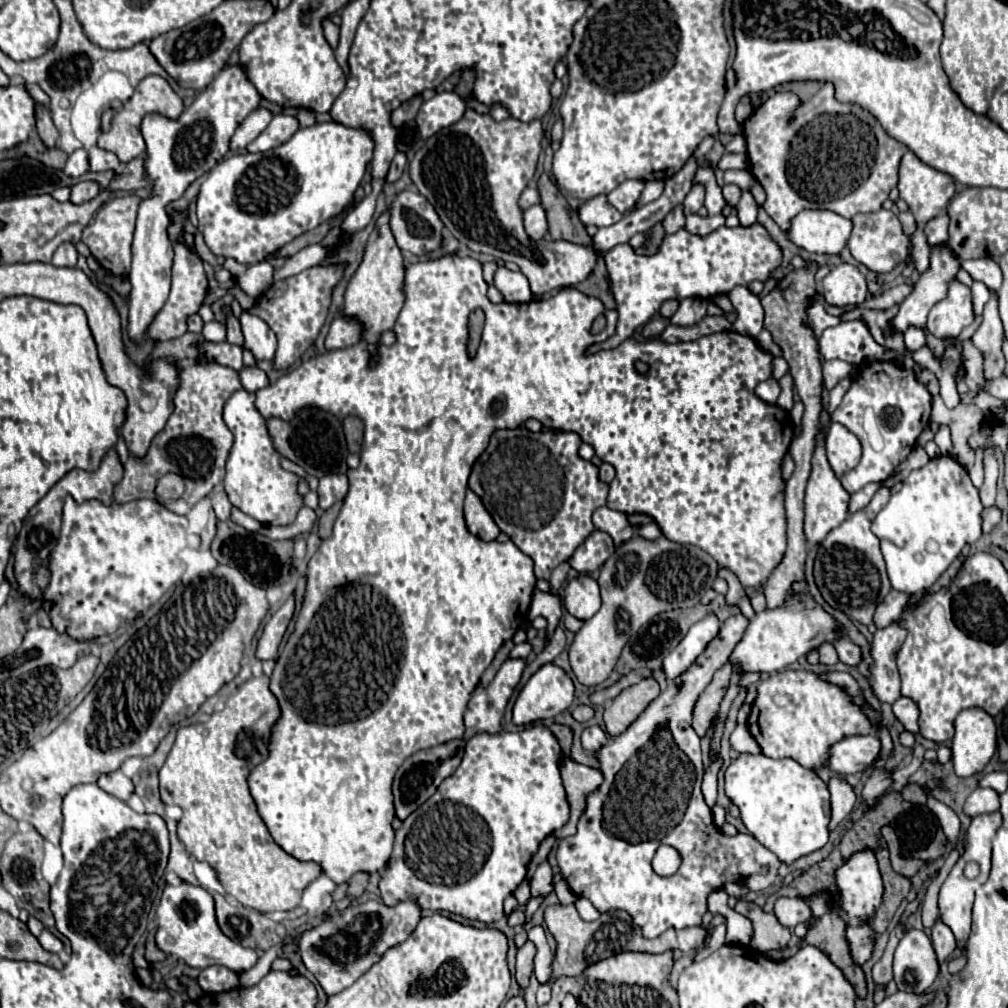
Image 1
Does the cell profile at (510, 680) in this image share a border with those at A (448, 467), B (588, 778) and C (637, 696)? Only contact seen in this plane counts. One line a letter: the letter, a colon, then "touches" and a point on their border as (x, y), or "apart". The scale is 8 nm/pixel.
A: touches (465, 710)
B: apart
C: apart

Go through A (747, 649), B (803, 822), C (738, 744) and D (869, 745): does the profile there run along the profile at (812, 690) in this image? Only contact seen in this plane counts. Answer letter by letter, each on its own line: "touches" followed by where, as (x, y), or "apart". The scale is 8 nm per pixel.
A: touches (778, 670)
B: touches (788, 757)
C: touches (754, 738)
D: touches (841, 740)

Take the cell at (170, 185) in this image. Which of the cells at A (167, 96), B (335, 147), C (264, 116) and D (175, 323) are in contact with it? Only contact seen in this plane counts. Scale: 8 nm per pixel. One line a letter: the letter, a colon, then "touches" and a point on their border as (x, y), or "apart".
A: touches (157, 113)
B: touches (215, 166)
C: touches (238, 125)
D: touches (170, 272)

